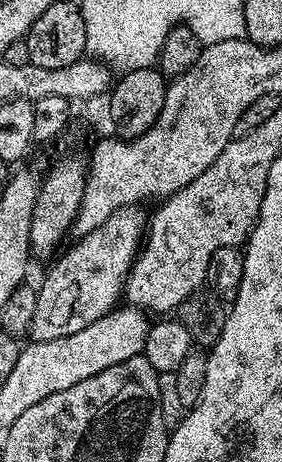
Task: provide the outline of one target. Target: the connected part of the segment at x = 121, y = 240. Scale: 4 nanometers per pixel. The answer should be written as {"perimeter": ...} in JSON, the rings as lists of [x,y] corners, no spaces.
{"perimeter":[[[124,206],[119,212],[112,214],[99,228],[80,235],[77,243],[50,268],[42,280],[41,286],[36,287],[37,303],[35,304],[35,316],[31,319],[31,328],[28,337],[35,342],[47,340],[59,340],[59,336],[71,336],[71,332],[79,332],[87,328],[87,324],[95,324],[122,299],[125,288],[125,277],[129,275],[129,269],[133,261],[137,259],[137,252],[143,245],[143,239],[147,234],[147,214],[144,209],[137,206]]]}

